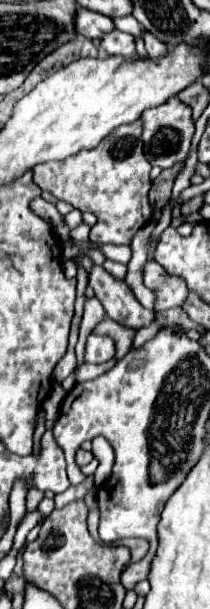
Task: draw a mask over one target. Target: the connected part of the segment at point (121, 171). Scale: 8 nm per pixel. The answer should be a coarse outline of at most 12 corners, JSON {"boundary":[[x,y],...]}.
{"boundary":[[141,122],[33,182],[97,216],[89,240],[131,244],[151,220]]}

